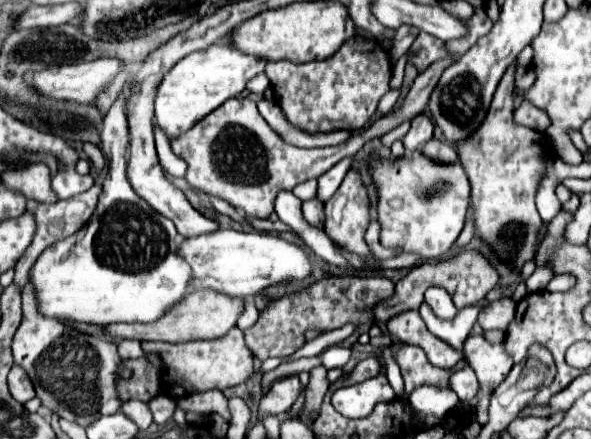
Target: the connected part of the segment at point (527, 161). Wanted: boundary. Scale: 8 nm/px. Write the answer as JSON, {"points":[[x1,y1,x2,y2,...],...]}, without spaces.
{"points":[[514,64,500,80,492,104,480,126,474,130,474,134,458,142,458,154,472,186,476,234,494,248,498,258,508,260,520,272,522,264,534,256,536,234,542,226,542,218,536,210,534,198,538,180,544,170,542,154,548,150,548,144,540,132,516,126,512,122,512,94]]}

